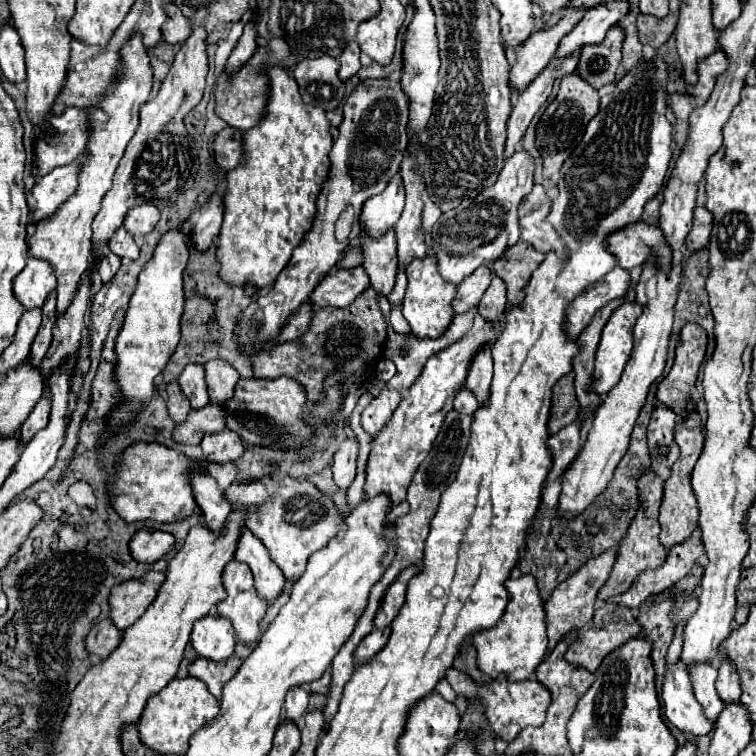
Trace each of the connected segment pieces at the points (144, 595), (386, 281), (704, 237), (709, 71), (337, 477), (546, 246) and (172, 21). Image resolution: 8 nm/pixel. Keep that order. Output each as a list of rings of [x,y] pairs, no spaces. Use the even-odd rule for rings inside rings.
[[[149,570],[141,578],[131,578],[115,586],[109,596],[109,606],[111,620],[117,624],[117,628],[125,630],[133,622],[137,622],[137,618],[141,618],[141,614],[157,598],[157,592],[163,582],[165,572]]]
[[[389,230],[385,238],[365,238],[361,242],[361,248],[365,252],[365,270],[369,270],[371,278],[371,288],[375,288],[379,294],[385,298],[391,294],[395,286],[395,276],[397,276],[397,242],[395,242],[395,230]]]
[[[695,208],[695,216],[693,216],[693,228],[685,240],[689,252],[697,252],[701,248],[705,248],[709,244],[711,238],[711,230],[713,230],[713,216],[707,208]]]
[[[717,50],[713,56],[699,62],[699,70],[697,70],[699,72],[699,82],[695,86],[687,86],[687,92],[707,100],[709,94],[713,92],[717,76],[727,68],[727,64],[729,64],[729,58],[721,50]]]
[[[345,440],[333,456],[333,480],[341,490],[347,490],[355,478],[355,462],[357,462],[359,448],[353,440]]]
[[[535,184],[533,190],[519,204],[519,226],[521,240],[529,242],[541,252],[557,250],[557,254],[565,254],[565,246],[561,246],[553,226],[545,222],[545,216],[551,210],[551,200],[545,196],[541,184]]]
[[[173,2],[169,6],[165,6],[165,10],[169,10],[169,22],[165,22],[165,26],[163,26],[165,42],[169,42],[169,44],[183,44],[189,38],[191,30],[193,30],[191,18],[187,18],[179,10],[179,6],[173,4]]]

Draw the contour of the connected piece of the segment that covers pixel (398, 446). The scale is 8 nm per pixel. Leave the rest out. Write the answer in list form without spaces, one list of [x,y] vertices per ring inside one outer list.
[[[487,324],[481,332],[469,332],[461,342],[457,342],[457,346],[443,350],[441,354],[437,354],[437,358],[431,358],[425,364],[425,370],[421,372],[417,382],[409,388],[407,398],[401,400],[389,424],[385,424],[381,434],[371,442],[365,480],[367,498],[375,498],[387,492],[393,498],[393,504],[405,500],[407,488],[413,480],[413,474],[417,472],[417,466],[429,454],[445,414],[453,408],[455,392],[465,384],[465,370],[469,368],[469,358],[473,358],[473,354],[483,344],[491,344],[495,336],[495,324]]]

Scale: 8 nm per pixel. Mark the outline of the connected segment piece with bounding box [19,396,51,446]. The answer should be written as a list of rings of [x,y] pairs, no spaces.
[[[45,396],[37,402],[37,406],[33,408],[33,412],[29,414],[29,418],[25,420],[25,424],[19,430],[21,436],[21,446],[25,446],[39,430],[43,430],[49,422],[49,410],[51,410],[51,402],[45,402]]]

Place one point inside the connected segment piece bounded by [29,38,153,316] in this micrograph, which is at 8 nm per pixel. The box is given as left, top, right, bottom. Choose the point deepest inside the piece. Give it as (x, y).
(63, 241)

